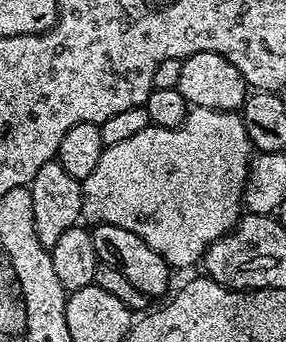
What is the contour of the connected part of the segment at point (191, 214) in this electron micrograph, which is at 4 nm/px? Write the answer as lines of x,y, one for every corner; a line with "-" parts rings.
192,107
178,128
148,126
126,142
104,147
93,174
81,181
82,219
91,220
92,225
108,224
133,230
133,234
157,250
172,269
198,265
208,246
238,225
252,161
253,149
239,112

